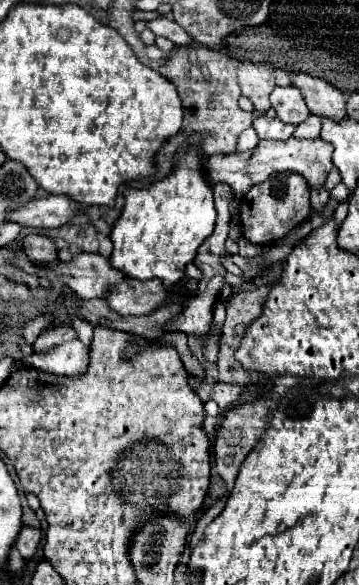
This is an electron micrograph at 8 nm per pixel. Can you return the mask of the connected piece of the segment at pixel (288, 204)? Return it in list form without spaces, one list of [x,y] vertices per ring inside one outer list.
[[[274,172],[266,182],[256,184],[242,200],[240,224],[244,236],[254,244],[268,244],[286,236],[294,226],[304,222],[310,214],[310,186],[302,174]]]

